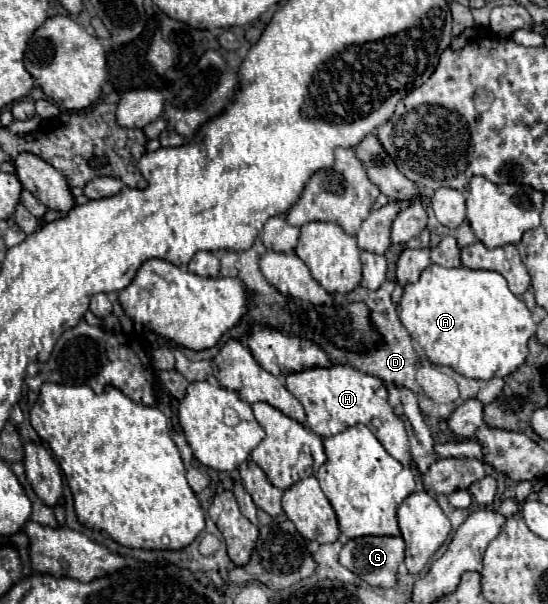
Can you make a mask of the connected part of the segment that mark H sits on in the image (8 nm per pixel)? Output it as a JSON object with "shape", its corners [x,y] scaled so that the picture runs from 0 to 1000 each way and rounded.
{"shape":[[[613,604],[602,611],[558,611],[547,618],[533,618],[522,624],[522,644],[555,671],[562,707],[584,720],[602,724],[631,714],[635,707],[646,707],[653,700],[675,707],[682,714],[686,727],[701,737],[701,743],[737,767],[741,773],[752,773],[752,753],[748,753],[748,730],[741,720],[741,707],[726,687],[719,687],[719,677],[708,667],[708,647],[701,634],[690,624],[664,621],[639,604]]]}

